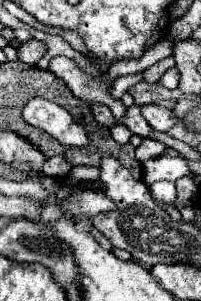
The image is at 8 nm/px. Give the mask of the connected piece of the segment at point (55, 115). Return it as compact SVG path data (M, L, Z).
M33 98L23 108L23 118L31 126L37 126L59 140L59 130L69 130L67 144L77 146L77 122L59 104L43 98Z

